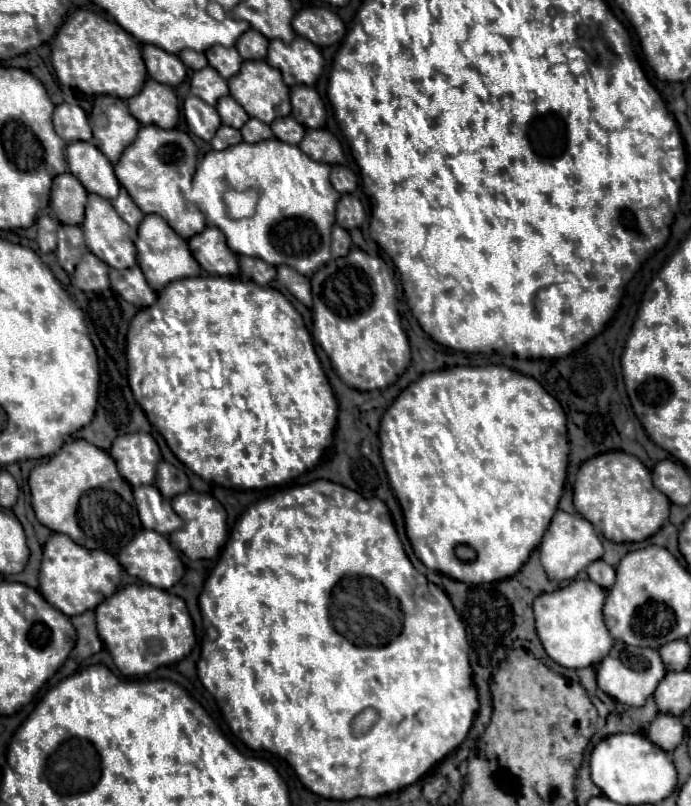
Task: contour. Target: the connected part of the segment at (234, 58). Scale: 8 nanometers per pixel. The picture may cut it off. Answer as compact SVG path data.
M211 46L205 52L209 66L215 68L225 80L231 78L233 74L237 74L237 70L241 68L241 56L237 54L235 48L225 48L225 46Z

